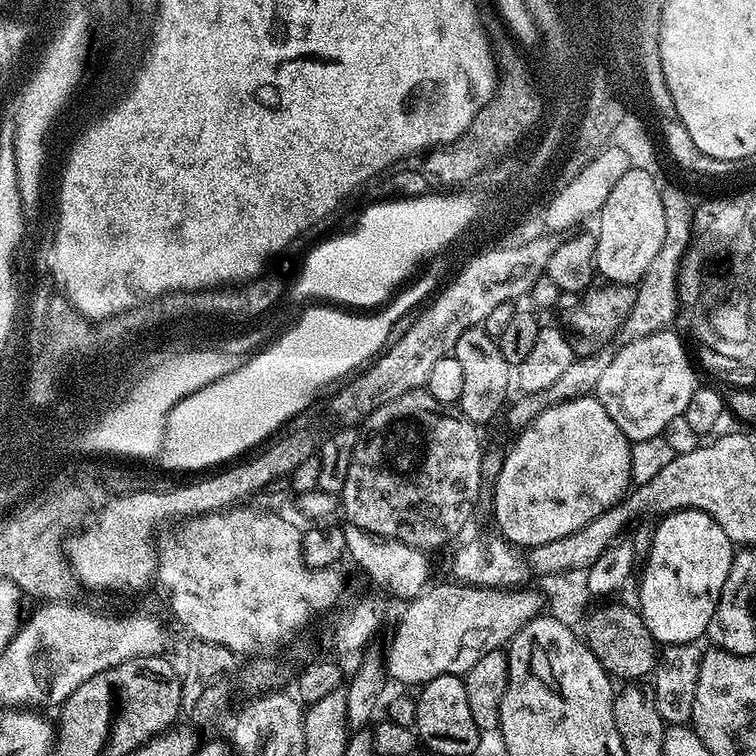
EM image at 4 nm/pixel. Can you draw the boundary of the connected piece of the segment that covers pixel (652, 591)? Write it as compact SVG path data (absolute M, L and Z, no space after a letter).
M683 508L681 512L670 512L656 524L656 533L654 534L653 548L650 550L647 563L643 565L644 577L640 580L640 604L638 603L638 611L640 616L646 622L646 630L650 630L650 634L656 639L657 645L665 644L696 644L699 636L703 637L707 633L710 622L716 619L716 607L720 601L722 594L722 586L726 586L726 578L730 574L730 566L734 555L734 545L731 538L726 534L726 530L722 530L722 526L718 526L718 522L714 522L714 518L710 518L710 514L699 512L693 508Z

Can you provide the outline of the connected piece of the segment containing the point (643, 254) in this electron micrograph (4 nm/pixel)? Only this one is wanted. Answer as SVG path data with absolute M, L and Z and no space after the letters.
M631 167L618 182L614 182L614 190L610 190L610 196L600 207L598 219L595 221L594 235L596 238L596 263L595 271L600 272L605 281L614 284L631 284L644 279L646 266L654 262L654 254L662 250L662 238L666 238L666 213L662 211L662 201L658 196L654 181L644 170Z

